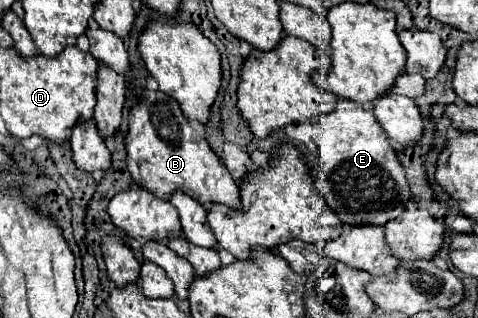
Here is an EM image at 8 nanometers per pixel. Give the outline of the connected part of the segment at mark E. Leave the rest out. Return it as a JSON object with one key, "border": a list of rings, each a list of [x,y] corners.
{"border":[[[339,98],[333,112],[325,114],[317,126],[315,144],[319,148],[319,164],[315,166],[315,186],[327,206],[331,206],[341,222],[345,224],[385,224],[391,218],[399,218],[403,212],[403,202],[411,198],[409,184],[405,172],[395,156],[395,148],[391,146],[387,134],[375,120],[375,116],[363,108],[359,102],[351,102],[347,98]]]}

